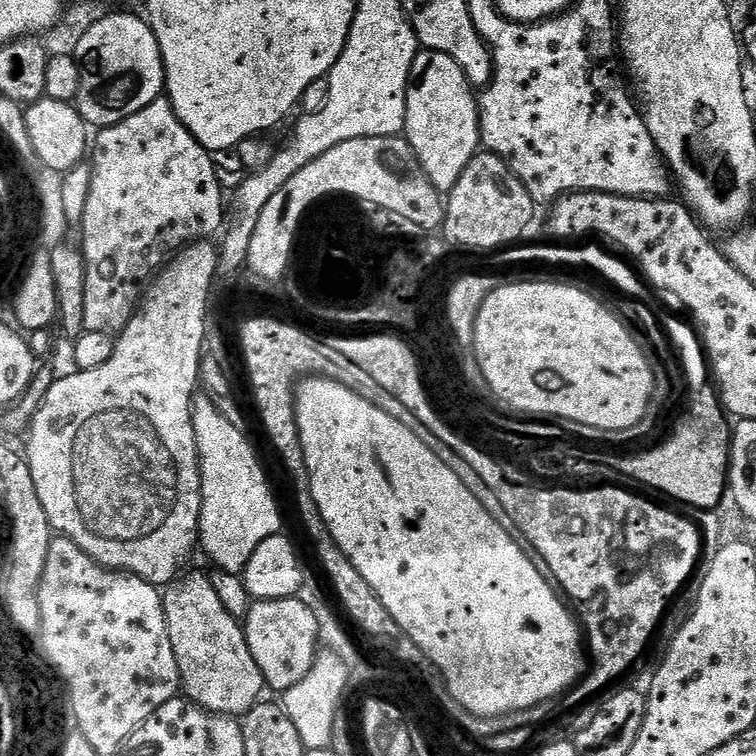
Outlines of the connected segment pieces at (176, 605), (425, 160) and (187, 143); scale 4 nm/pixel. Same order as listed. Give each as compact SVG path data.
M200 572L181 575L163 589L162 595L170 646L174 646L174 658L178 660L183 695L208 712L243 717L261 699L260 691L265 691L266 685L262 670L258 670L258 662L254 662L254 654L250 654L241 621L230 615L226 606L222 606L222 598L218 598L211 579Z
M417 52L414 66L410 66L403 135L414 150L426 178L430 178L440 193L451 192L462 170L466 170L482 144L478 100L454 58L441 52Z
M167 98L150 102L146 110L95 133L90 148L90 196L82 221L86 292L82 302L85 332L118 334L130 322L142 299L142 286L189 244L207 241L221 231L226 220L226 200L216 177L213 153L190 134Z

